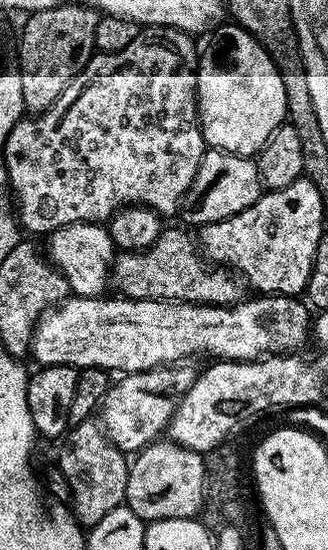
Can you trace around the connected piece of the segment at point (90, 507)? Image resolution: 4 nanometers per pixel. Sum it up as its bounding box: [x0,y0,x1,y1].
[58,418,130,529]

